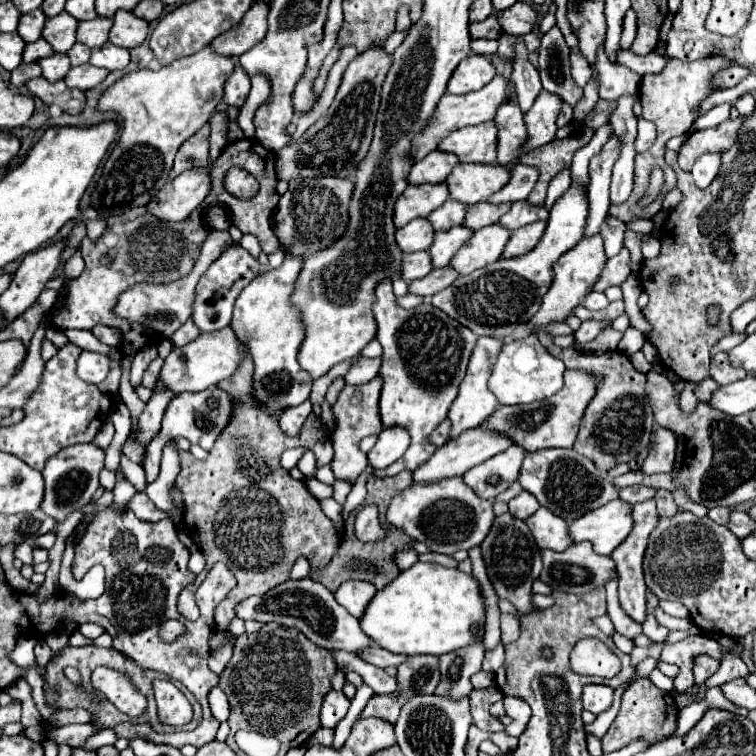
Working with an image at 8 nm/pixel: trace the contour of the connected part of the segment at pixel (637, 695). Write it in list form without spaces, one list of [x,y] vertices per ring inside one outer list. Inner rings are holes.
[[[632,681],[622,695],[622,705],[620,705],[618,717],[610,725],[608,733],[602,737],[602,751],[610,753],[616,749],[622,749],[624,745],[628,745],[636,737],[648,739],[654,743],[662,741],[674,733],[676,717],[678,717],[678,707],[674,703],[672,693],[658,689],[656,685],[652,685],[652,681],[650,681],[650,685],[634,685],[634,681]]]

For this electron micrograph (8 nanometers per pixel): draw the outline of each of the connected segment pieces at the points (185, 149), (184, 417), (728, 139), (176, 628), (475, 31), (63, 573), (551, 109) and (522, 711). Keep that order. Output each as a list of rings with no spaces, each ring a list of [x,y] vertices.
[[[204,125],[196,135],[192,135],[192,139],[186,141],[186,145],[178,149],[172,167],[172,177],[176,177],[186,169],[208,165],[208,135],[210,135],[210,127]]]
[[[208,387],[200,393],[180,393],[180,397],[174,397],[164,413],[162,419],[162,429],[160,435],[156,435],[156,439],[152,439],[152,443],[148,445],[148,459],[144,463],[144,471],[146,471],[146,481],[154,483],[160,475],[160,463],[162,461],[162,449],[168,443],[168,439],[176,439],[176,437],[184,437],[190,443],[198,443],[202,449],[210,451],[214,439],[220,435],[220,431],[226,427],[228,419],[232,413],[232,403],[228,399],[228,395],[218,389],[218,387]]]
[[[739,116],[736,120],[725,120],[718,127],[690,133],[686,143],[678,151],[678,163],[684,169],[690,169],[690,165],[694,165],[694,161],[704,153],[728,151],[736,143],[743,120],[742,116]]]
[[[166,621],[162,627],[160,627],[160,635],[164,641],[172,641],[174,637],[182,635],[184,633],[184,627],[178,623],[178,621]]]
[[[490,15],[486,21],[470,25],[472,39],[498,39],[500,33],[502,29],[500,29],[500,23],[496,23],[496,15]]]
[[[105,491],[105,493],[103,493],[96,502],[94,510],[85,517],[75,531],[75,534],[70,536],[66,542],[59,572],[59,587],[64,587],[66,591],[74,593],[74,595],[76,595],[78,599],[82,599],[82,601],[100,597],[100,595],[104,593],[104,589],[106,589],[106,577],[104,577],[104,567],[102,567],[102,565],[94,565],[94,567],[84,575],[84,579],[80,579],[80,581],[72,579],[71,565],[73,562],[73,554],[75,554],[74,547],[85,534],[88,525],[102,510],[112,504],[112,492],[113,491]]]
[[[540,91],[540,97],[532,105],[532,109],[524,115],[528,127],[528,143],[524,151],[540,147],[556,137],[556,117],[562,111],[562,99],[556,93]]]
[[[504,697],[504,709],[508,717],[512,717],[512,723],[506,727],[506,735],[518,737],[530,719],[530,707],[518,697]]]

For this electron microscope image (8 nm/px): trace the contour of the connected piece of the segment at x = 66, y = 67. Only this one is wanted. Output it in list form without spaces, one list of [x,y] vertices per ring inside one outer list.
[[[54,53],[52,57],[44,57],[38,61],[38,65],[42,67],[42,77],[46,81],[60,81],[66,77],[66,73],[70,71],[70,59],[68,55],[60,55],[60,53]]]

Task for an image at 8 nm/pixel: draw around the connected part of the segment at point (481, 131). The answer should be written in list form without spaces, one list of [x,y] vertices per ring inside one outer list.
[[[496,123],[458,129],[442,139],[438,149],[458,155],[460,163],[496,163]]]

